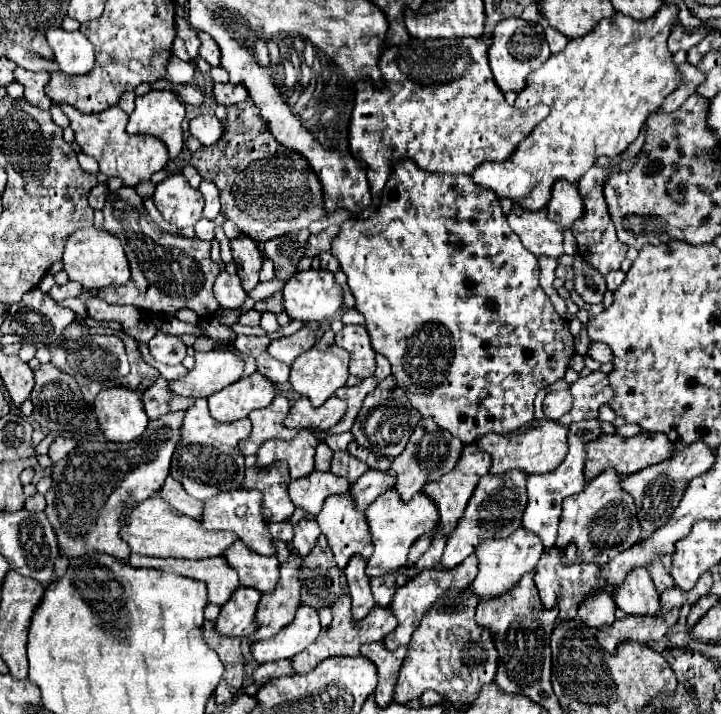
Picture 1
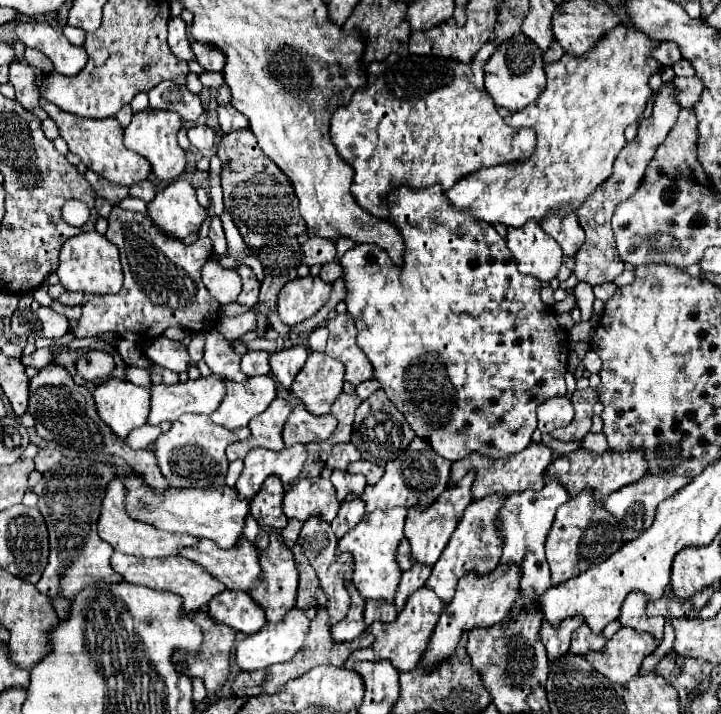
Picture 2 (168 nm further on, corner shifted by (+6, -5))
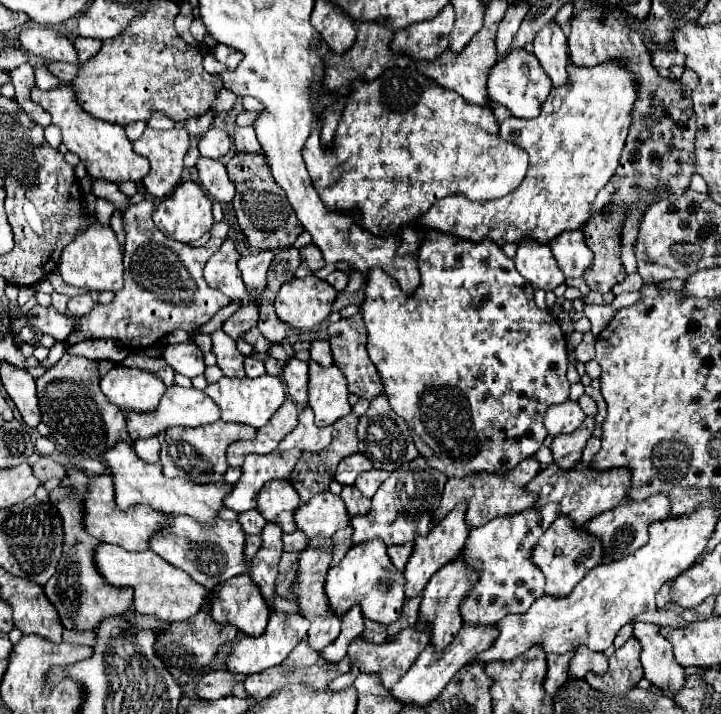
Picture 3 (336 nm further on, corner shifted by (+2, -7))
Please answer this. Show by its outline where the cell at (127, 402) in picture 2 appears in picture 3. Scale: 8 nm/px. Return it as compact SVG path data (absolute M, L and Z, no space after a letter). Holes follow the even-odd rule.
M114 367L100 379L100 389L106 399L124 413L154 413L166 385L152 373Z

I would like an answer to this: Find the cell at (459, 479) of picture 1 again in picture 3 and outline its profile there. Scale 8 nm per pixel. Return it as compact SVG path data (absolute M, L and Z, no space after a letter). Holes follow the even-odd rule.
M460 503L454 511L450 511L440 523L436 523L428 535L416 535L414 539L414 551L412 557L408 559L408 565L404 569L406 575L406 595L420 595L422 589L426 587L426 583L430 581L430 577L446 563L450 563L460 549L466 543L468 537L468 525L466 525L466 503Z

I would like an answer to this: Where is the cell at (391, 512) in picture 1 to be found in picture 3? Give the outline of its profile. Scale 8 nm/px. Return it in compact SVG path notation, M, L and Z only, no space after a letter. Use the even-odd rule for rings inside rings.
M372 539L366 543L352 545L344 555L344 559L328 571L324 589L332 609L338 615L344 615L354 603L358 603L362 607L364 617L378 621L382 625L388 625L400 617L400 611L406 599L404 595L406 579L404 579L404 573L394 567L386 549L388 547L384 545L382 539Z

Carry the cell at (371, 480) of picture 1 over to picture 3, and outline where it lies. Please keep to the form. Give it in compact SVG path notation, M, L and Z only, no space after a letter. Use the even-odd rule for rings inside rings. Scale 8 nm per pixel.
M348 525L346 529L340 529L334 533L332 541L334 541L334 557L332 557L332 565L336 565L348 551L348 547L352 545L352 525Z

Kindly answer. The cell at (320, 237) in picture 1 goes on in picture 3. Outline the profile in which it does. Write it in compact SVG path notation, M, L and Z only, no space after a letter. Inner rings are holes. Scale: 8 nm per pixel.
M316 245L302 247L300 257L302 257L302 263L312 271L318 271L318 269L322 269L326 265L326 261L324 261L324 257L322 257L322 253L320 253L320 249Z

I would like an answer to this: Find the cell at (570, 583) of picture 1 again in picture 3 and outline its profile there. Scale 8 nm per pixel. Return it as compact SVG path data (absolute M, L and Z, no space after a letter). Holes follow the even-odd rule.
M568 651L564 655L548 655L548 675L544 681L544 687L550 695L554 695L558 691L558 687L568 681L568 663L572 659L574 651Z

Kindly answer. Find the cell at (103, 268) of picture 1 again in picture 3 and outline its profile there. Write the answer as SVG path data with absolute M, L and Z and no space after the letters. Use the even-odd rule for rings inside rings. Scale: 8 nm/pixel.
M94 223L92 227L76 235L76 239L68 247L64 247L58 271L68 285L80 287L84 291L118 293L122 289L122 249L110 225L104 227L100 223Z

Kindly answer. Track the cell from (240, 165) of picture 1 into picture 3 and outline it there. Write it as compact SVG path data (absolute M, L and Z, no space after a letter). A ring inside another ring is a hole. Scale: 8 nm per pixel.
M236 153L226 163L226 169L228 169L230 179L236 185L236 197L232 201L232 207L248 243L258 251L290 247L296 241L296 237L304 231L304 227L296 219L296 213L292 211L292 205L288 203L284 191L272 179L270 167L264 155L262 153Z

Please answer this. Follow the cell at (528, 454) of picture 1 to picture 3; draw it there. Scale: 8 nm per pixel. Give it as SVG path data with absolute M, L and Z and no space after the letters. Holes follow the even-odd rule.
M528 457L524 461L520 461L514 469L506 471L506 475L494 475L494 473L488 473L488 471L480 471L480 473L474 473L474 475L466 475L464 479L458 479L458 477L450 477L446 481L446 487L444 487L444 495L442 495L442 503L440 507L436 509L436 521L440 521L442 517L446 517L446 513L450 513L458 503L466 501L468 503L468 511L466 511L466 523L468 527L478 527L478 525L484 525L488 523L490 519L494 517L500 517L500 515L512 515L512 513L520 513L520 511L526 511L530 507L534 507L534 503L538 501L538 495L532 495L532 493L526 493L526 485L540 473L540 463L536 457Z

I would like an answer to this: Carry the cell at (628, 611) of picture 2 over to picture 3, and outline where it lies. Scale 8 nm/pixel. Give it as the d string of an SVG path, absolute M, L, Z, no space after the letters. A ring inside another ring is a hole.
M634 621L634 637L642 645L644 677L664 689L666 695L674 695L686 679L686 669L676 663L672 643L660 635L658 625L642 621Z

